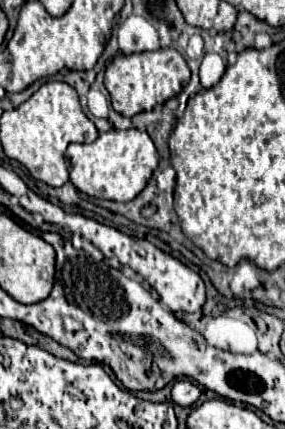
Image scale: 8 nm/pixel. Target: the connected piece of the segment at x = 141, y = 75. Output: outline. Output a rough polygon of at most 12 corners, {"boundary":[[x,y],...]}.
{"boundary":[[177,50],[117,54],[105,70],[113,110],[135,116],[189,82]]}

